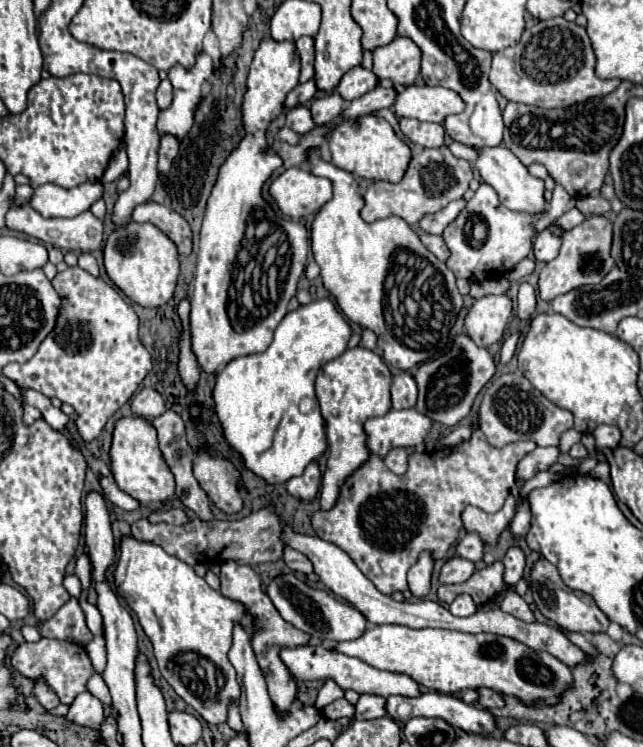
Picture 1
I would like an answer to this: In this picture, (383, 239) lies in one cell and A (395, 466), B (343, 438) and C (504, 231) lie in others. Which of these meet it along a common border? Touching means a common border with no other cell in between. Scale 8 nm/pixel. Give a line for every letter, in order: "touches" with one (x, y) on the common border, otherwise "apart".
A: apart
B: touches (384, 360)
C: touches (450, 270)

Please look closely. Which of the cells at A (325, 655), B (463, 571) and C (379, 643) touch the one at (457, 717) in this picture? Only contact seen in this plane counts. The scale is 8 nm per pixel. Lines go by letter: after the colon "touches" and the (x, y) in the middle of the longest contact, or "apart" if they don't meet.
A: touches (405, 696)
B: apart
C: touches (438, 692)

